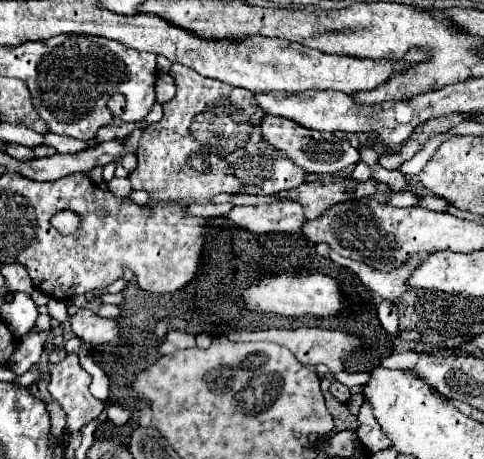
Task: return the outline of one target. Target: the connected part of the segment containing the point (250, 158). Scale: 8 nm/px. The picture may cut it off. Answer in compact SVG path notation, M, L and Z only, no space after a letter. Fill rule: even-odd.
M171 64L169 74L175 80L175 98L163 104L163 118L155 124L143 128L139 148L137 148L137 168L129 174L133 190L145 190L157 202L197 202L209 200L215 194L277 194L283 190L297 188L305 182L307 172L295 166L287 154L275 150L261 136L263 108L253 100L249 90L235 88L231 84L203 78L195 70L183 64Z

